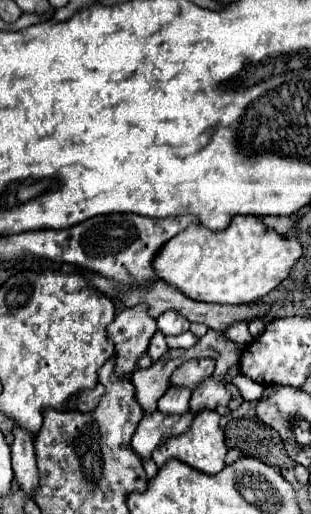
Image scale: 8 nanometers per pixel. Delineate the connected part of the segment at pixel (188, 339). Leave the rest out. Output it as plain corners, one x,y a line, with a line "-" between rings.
183,332
179,336
169,336
167,338
167,346
169,348
181,348
181,350
189,350
193,348
193,344
197,344
197,336
193,336
193,332

